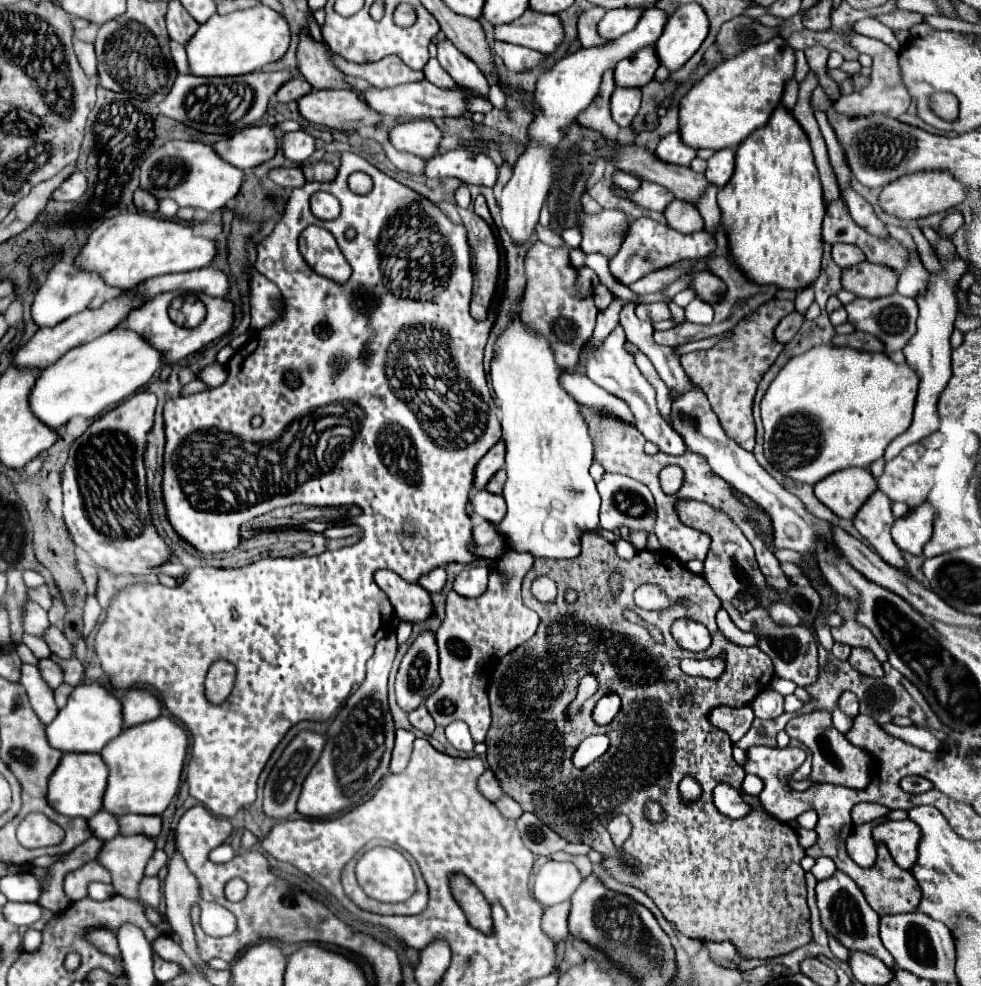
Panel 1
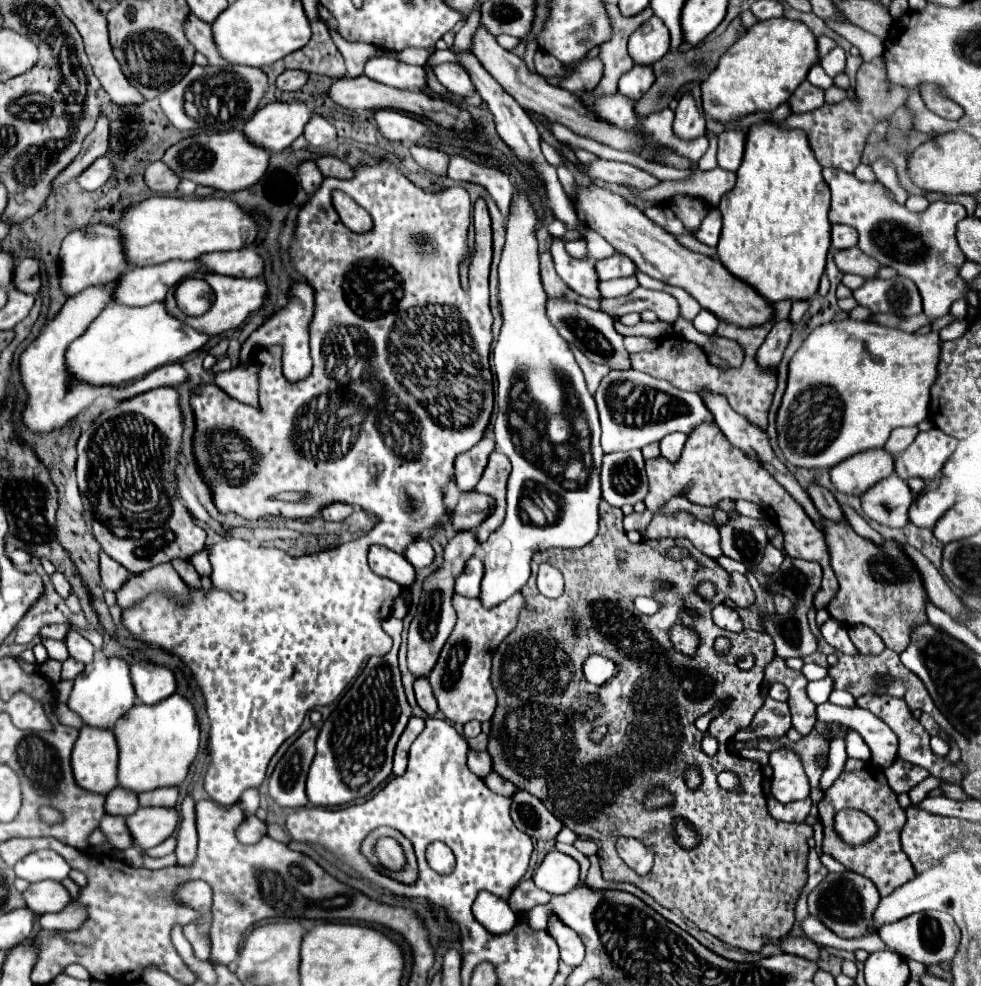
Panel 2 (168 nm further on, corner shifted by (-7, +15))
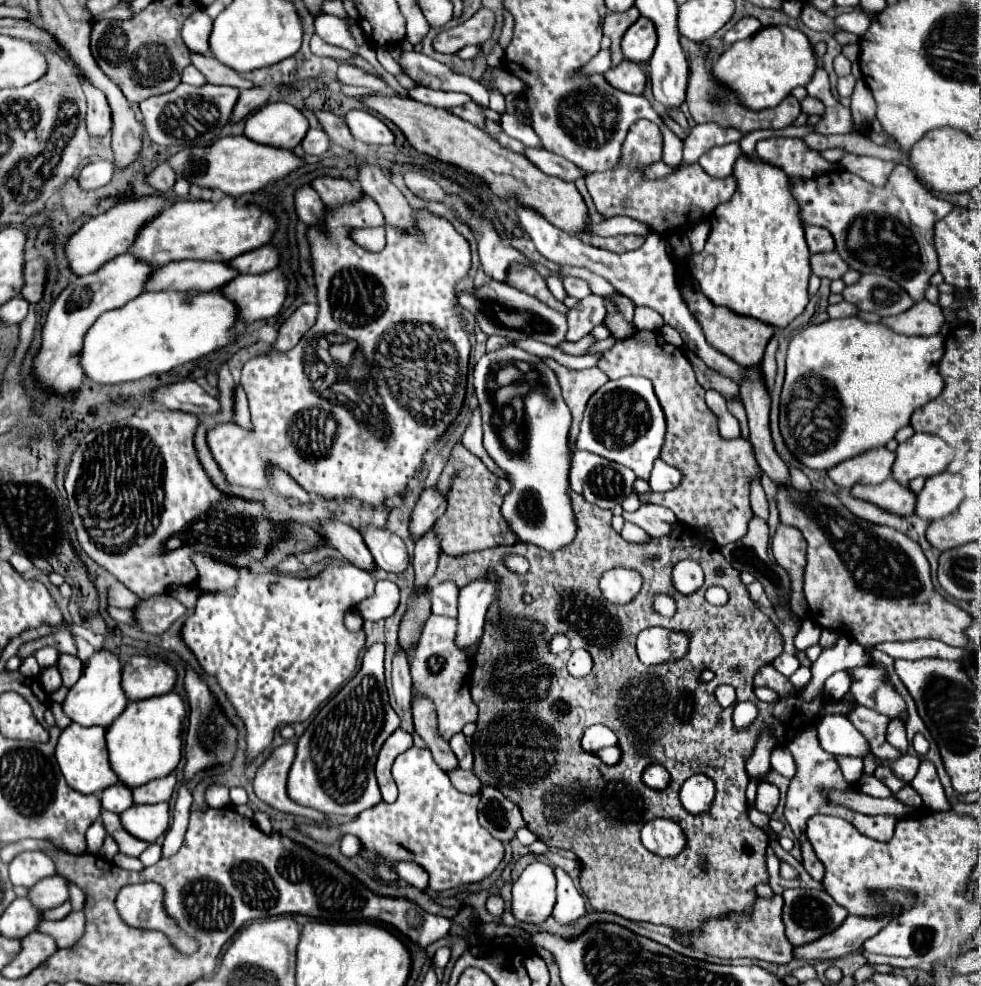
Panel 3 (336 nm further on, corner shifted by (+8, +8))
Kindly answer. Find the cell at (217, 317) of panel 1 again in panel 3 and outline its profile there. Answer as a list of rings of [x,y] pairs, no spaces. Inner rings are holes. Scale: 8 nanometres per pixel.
[[[281,269],[261,275],[239,275],[223,287],[227,299],[239,307],[239,319],[245,323],[275,317],[287,297],[289,281]]]

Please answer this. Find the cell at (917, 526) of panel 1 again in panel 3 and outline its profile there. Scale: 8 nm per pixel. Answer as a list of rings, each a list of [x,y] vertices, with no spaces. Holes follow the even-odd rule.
[[[945,471],[925,481],[923,491],[917,495],[915,513],[921,515],[921,519],[931,519],[931,521],[941,519],[953,513],[959,507],[961,499],[963,499],[963,493],[961,493],[959,475]]]

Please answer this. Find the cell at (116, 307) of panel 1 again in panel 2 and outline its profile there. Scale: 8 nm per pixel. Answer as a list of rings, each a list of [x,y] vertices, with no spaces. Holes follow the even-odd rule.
[[[170,260],[168,264],[144,266],[144,268],[128,268],[124,276],[116,282],[112,292],[116,304],[124,306],[148,306],[154,302],[162,302],[166,292],[176,286],[182,278],[190,274],[208,272],[198,262],[182,262]]]

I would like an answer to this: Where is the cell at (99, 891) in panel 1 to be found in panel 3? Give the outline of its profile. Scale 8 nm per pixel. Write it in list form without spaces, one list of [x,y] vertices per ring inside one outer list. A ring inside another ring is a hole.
[[[27,851],[19,853],[11,863],[9,863],[9,877],[13,885],[25,885],[33,887],[39,879],[55,875],[55,863],[51,861],[49,855],[39,853],[39,851]]]

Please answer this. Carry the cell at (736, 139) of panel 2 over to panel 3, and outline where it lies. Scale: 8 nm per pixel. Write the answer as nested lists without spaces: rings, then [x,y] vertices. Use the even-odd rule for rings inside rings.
[[[727,143],[727,145],[715,147],[709,153],[705,153],[699,159],[699,163],[711,177],[725,179],[733,173],[733,167],[735,167],[735,161],[739,159],[739,155],[741,155],[739,143]]]

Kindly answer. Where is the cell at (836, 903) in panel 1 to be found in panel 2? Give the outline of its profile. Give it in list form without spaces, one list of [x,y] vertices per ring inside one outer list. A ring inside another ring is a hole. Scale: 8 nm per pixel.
[[[846,870],[846,872],[830,872],[808,896],[808,910],[814,918],[822,920],[832,932],[840,938],[862,938],[868,934],[876,934],[874,926],[874,912],[878,908],[880,894],[872,880]]]

